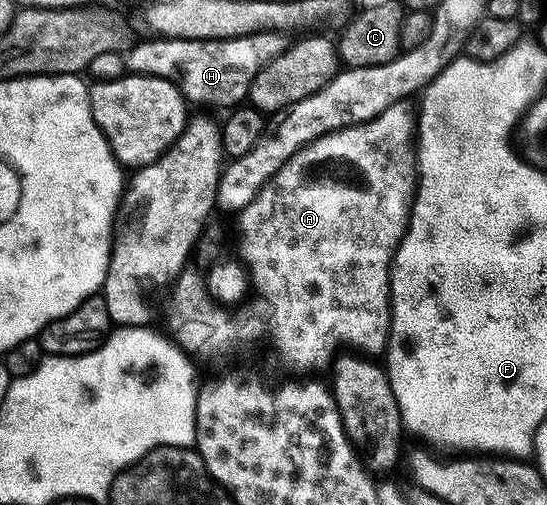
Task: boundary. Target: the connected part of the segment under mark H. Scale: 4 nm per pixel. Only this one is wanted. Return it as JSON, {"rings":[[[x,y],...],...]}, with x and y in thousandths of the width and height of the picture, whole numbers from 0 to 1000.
{"rings":[[[461,67],[442,75],[274,73],[267,83],[245,81],[234,93],[229,127],[241,145],[325,164],[347,204],[378,202],[417,214],[453,196],[472,143],[521,101],[525,89],[510,67]]]}

